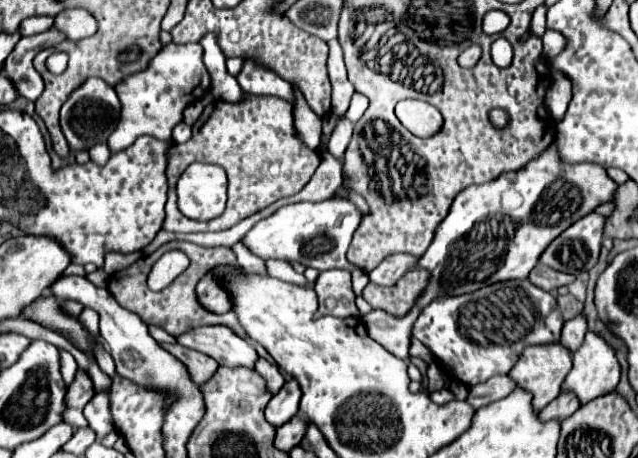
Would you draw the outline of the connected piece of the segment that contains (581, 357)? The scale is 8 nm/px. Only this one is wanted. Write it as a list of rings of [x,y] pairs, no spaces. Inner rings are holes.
[[[587,331],[583,345],[573,353],[573,371],[567,375],[563,383],[563,391],[573,391],[579,397],[579,401],[585,405],[597,395],[611,393],[619,383],[619,375],[621,375],[621,365],[615,349],[595,331]]]

